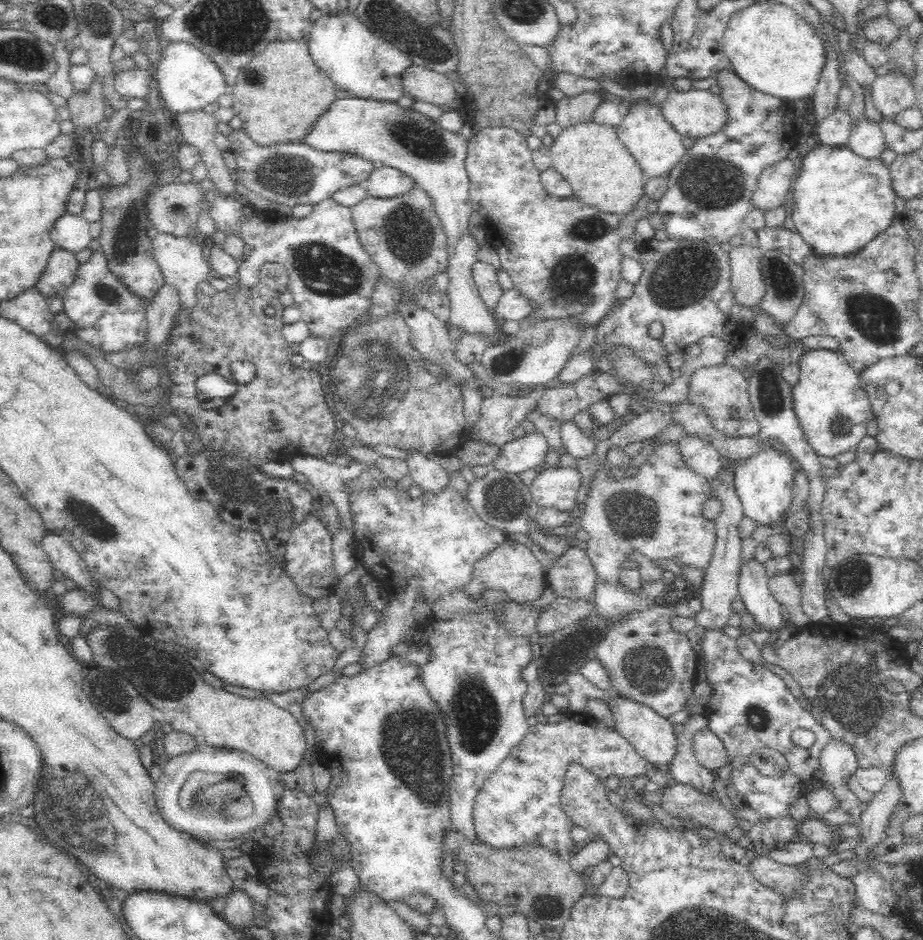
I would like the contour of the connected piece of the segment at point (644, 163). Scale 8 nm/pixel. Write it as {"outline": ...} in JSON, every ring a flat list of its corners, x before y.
{"outline":[[650,100,634,101,616,127,616,135,620,143,628,150,630,157,636,160,646,180,670,175,670,172,683,160,686,152,683,138,661,117,659,105,651,104]]}

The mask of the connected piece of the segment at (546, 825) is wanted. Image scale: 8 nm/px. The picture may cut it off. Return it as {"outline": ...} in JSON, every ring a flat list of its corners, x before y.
{"outline":[[572,712,562,716,558,723,537,723,536,726,529,726,521,742,512,748,510,755,484,781,474,798,472,820,477,840,496,850,539,846,557,854,560,858,568,859,575,844,570,835,573,822,565,816,561,807,560,791,565,777,565,768,570,762,578,762,604,782,610,776,616,776,620,780,626,780,626,778,633,780,646,774,648,768,648,763,642,761,640,755,618,732,618,729,604,725,603,722,583,712]]}

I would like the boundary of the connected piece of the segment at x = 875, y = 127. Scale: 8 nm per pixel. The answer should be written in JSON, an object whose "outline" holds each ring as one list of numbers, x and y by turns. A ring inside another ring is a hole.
{"outline":[[863,117,854,123,847,148,858,158,878,161,886,150,878,123]]}

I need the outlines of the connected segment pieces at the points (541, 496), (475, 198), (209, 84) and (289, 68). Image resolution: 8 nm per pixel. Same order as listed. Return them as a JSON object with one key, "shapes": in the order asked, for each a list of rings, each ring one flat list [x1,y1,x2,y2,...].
{"shapes":[[[552,466,537,474,529,486,532,500,539,508,568,513,574,508,580,473,574,467]],[[505,123,494,127,486,127,479,129,470,140,467,141,466,146,466,159,464,160,464,169,468,174,468,193,470,194,470,203,472,203,473,210,476,210,481,216,480,226,485,230,487,234,489,244,496,250,498,258,500,258,500,266,506,271,512,279,513,289,517,290,523,298,529,302,531,311,523,318,527,324,536,324,536,322,546,321,568,321,575,320,577,328,584,331,588,326,598,326,598,323,608,314,608,310,612,308,612,304,618,300,616,296,616,286,620,284,621,278,621,258,622,253,619,251,618,245,622,240,622,237,618,234,618,226,621,219,608,215,604,212,596,211,588,205,580,203,574,198,569,199,556,199,550,197,544,189,540,180,540,173,534,167,532,159,533,151,527,145,527,139,520,134,520,131,516,128,506,125]],[[165,42,154,74,159,98,166,110,176,116,216,102,218,96,230,92,218,67,195,46,187,42]],[[307,40,274,41,243,68,232,88,233,109,242,119,243,130,259,146,302,140,312,123,336,99,333,80,316,66]]]}

